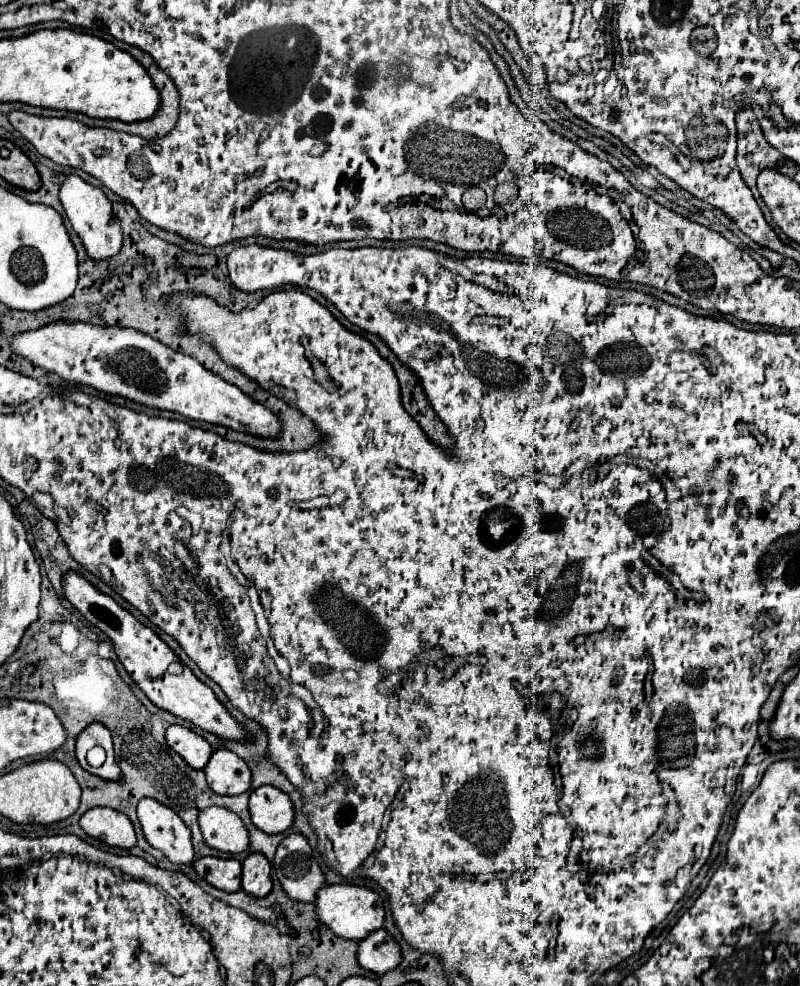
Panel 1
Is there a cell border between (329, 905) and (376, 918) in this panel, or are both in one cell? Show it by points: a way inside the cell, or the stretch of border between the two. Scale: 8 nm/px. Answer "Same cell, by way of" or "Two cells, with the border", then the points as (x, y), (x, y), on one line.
Same cell, by way of (337, 911)

